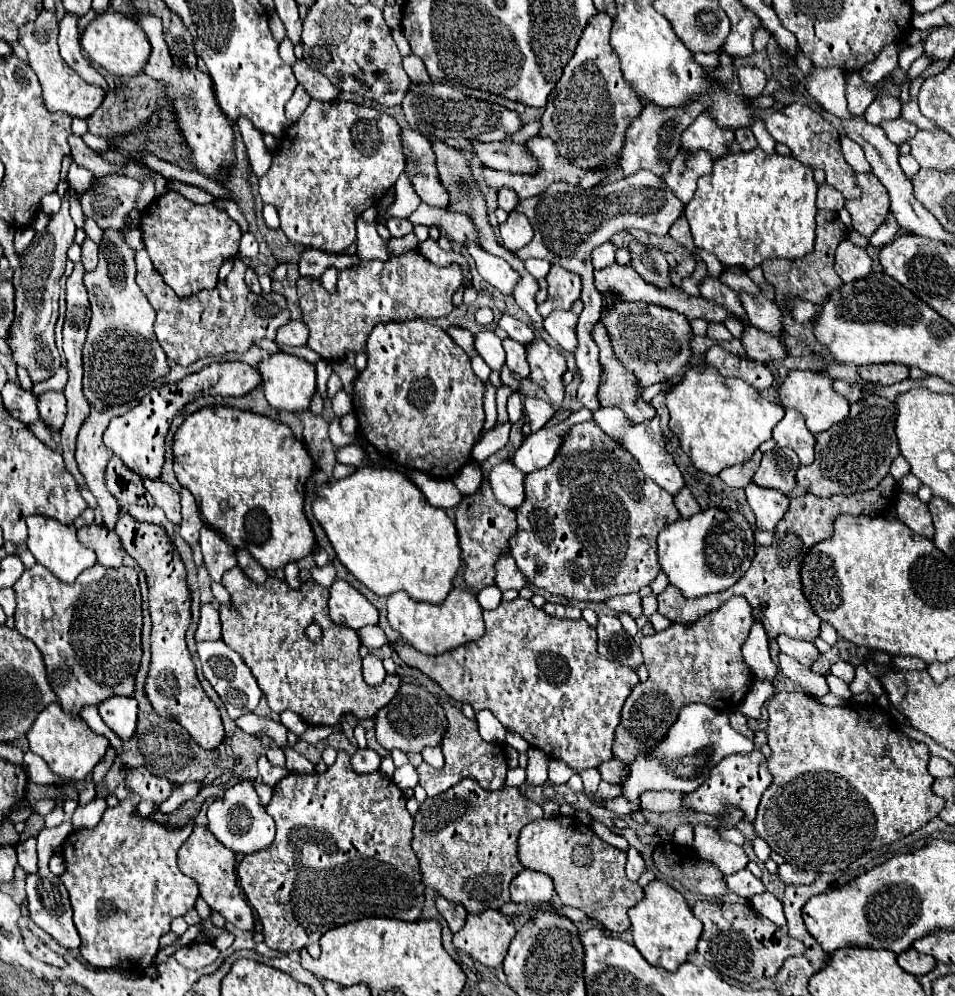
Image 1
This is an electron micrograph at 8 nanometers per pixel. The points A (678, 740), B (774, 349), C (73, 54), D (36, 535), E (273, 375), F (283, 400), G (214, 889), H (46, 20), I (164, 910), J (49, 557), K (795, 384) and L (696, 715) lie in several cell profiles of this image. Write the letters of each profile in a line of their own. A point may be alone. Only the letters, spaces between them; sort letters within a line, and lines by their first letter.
A L
B
C
D J
E F
G
H
I
K

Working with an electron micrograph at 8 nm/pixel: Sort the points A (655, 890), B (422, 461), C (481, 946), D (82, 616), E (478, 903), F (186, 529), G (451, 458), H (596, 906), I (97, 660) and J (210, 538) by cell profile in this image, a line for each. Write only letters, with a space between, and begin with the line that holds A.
A
B G
C
D I
E
F
H
J

